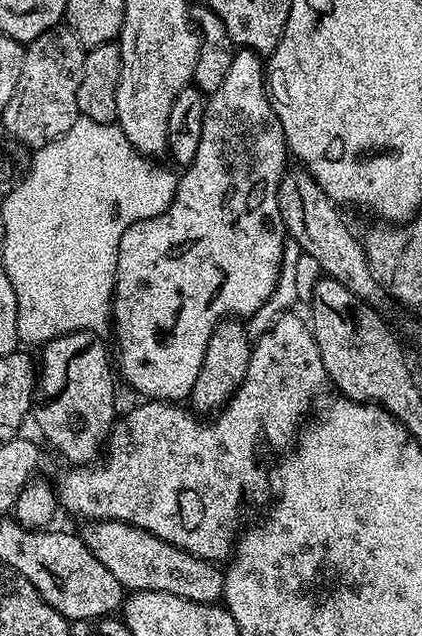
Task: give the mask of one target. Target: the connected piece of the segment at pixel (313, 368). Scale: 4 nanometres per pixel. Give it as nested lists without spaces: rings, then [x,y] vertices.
[[[280,315],[273,327],[253,343],[250,366],[246,370],[246,378],[242,382],[242,386],[232,395],[232,399],[224,405],[223,409],[215,413],[211,418],[201,418],[195,411],[189,410],[187,407],[184,409],[184,406],[181,406],[179,403],[154,399],[140,402],[144,404],[130,409],[125,416],[123,413],[112,426],[112,432],[108,436],[106,451],[103,453],[102,458],[90,464],[81,464],[67,469],[69,472],[61,478],[60,484],[58,483],[59,507],[63,511],[65,508],[72,516],[81,516],[81,521],[84,522],[91,522],[93,520],[126,522],[136,528],[146,530],[150,534],[154,534],[158,538],[162,538],[166,542],[170,542],[174,546],[178,546],[182,550],[186,550],[203,560],[211,560],[213,562],[227,561],[235,549],[237,536],[242,528],[242,523],[240,524],[240,511],[244,508],[244,495],[247,492],[258,491],[264,484],[263,478],[260,477],[260,464],[256,461],[256,451],[260,448],[260,440],[265,440],[266,443],[273,444],[276,448],[284,448],[288,443],[289,447],[297,439],[298,433],[305,423],[304,415],[308,411],[310,411],[309,413],[313,411],[312,403],[315,402],[316,395],[323,390],[324,384],[326,388],[326,385],[329,383],[326,366],[322,366],[322,354],[318,354],[318,342],[314,338],[311,327],[305,321],[303,324],[298,317],[292,315]]]

